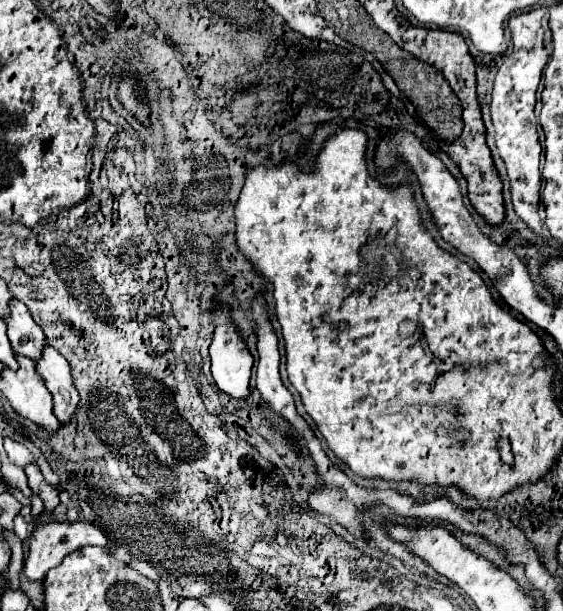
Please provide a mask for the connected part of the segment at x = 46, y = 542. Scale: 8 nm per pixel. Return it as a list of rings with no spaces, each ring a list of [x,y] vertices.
[[[64,521],[64,523],[48,523],[44,527],[38,527],[38,531],[34,531],[30,535],[30,553],[28,553],[28,559],[24,561],[24,569],[22,573],[32,579],[32,581],[42,581],[46,571],[60,565],[62,559],[78,549],[78,547],[84,547],[84,545],[98,545],[98,547],[106,547],[106,549],[116,549],[118,545],[104,533],[100,531],[98,527],[94,527],[92,523],[84,523],[84,521]]]

